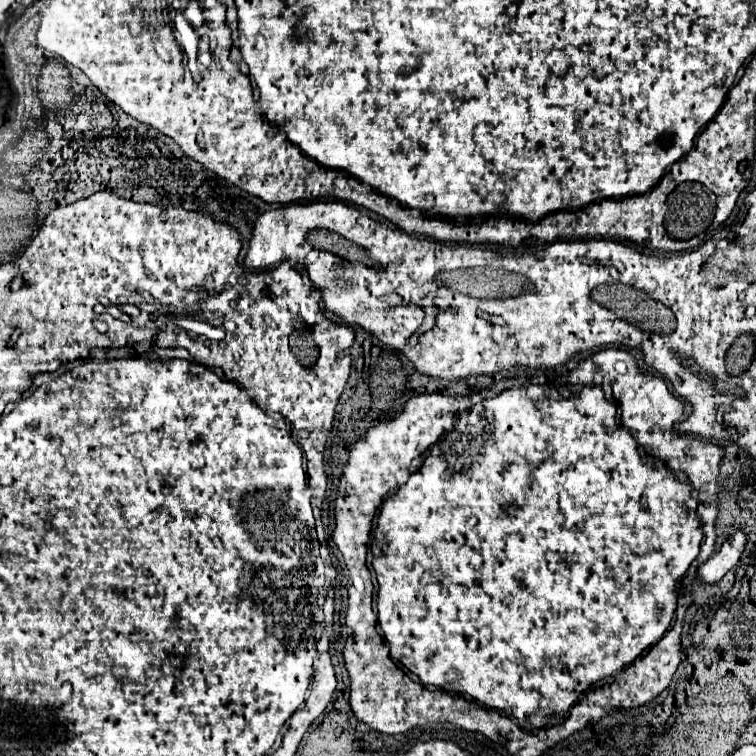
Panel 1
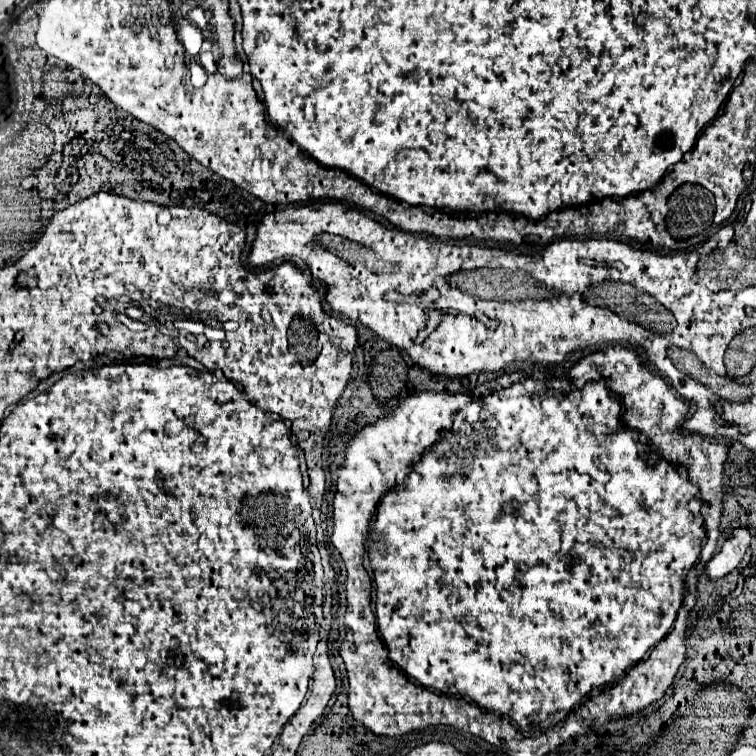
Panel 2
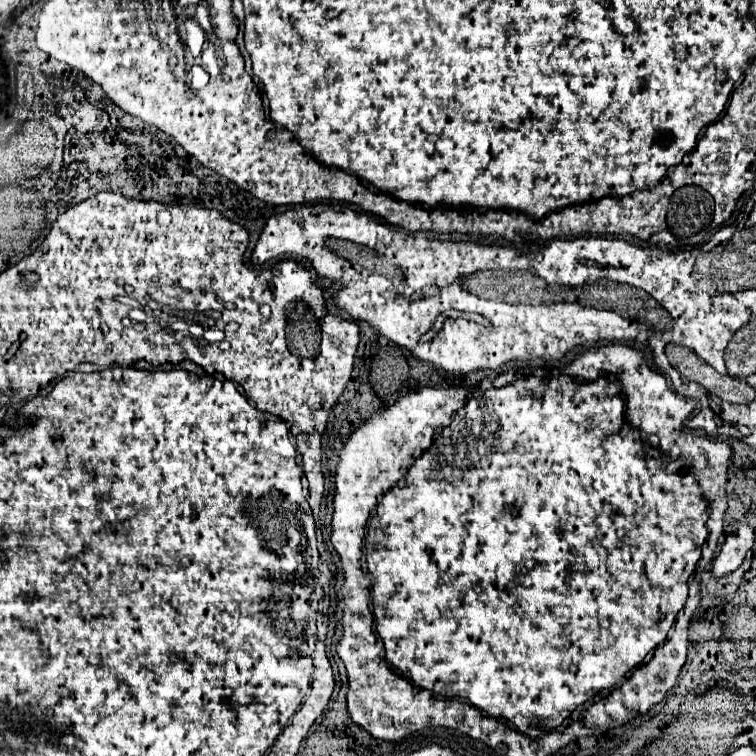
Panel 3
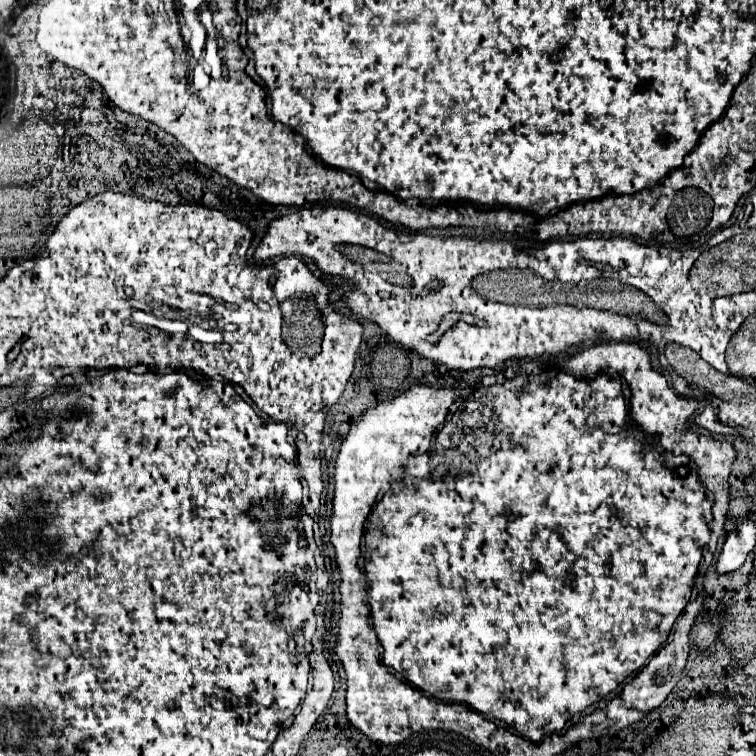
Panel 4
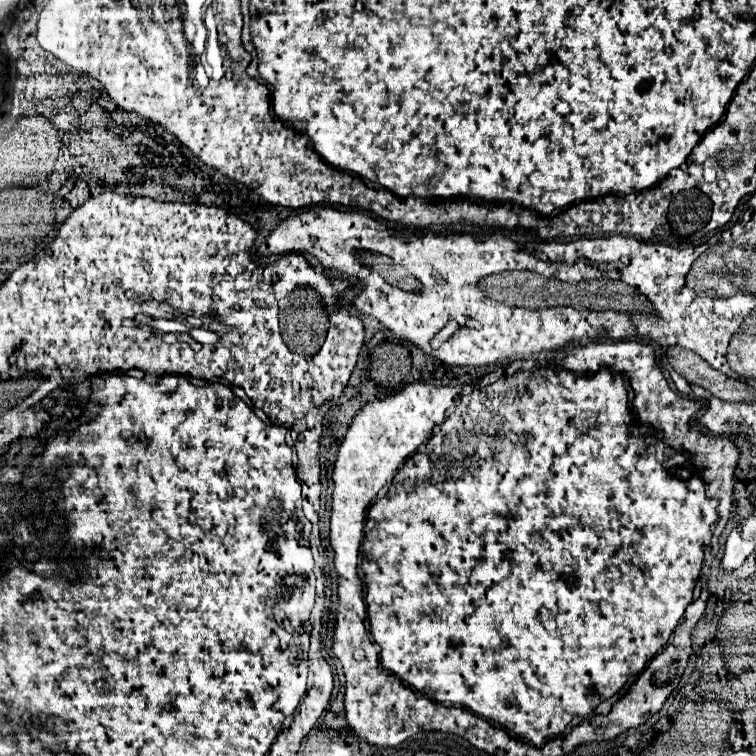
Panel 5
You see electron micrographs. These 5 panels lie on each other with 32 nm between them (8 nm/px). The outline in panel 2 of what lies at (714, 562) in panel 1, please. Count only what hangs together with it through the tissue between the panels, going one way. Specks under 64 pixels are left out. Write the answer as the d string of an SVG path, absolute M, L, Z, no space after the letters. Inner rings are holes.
M748 528L734 530L732 536L722 544L722 550L706 564L704 572L708 574L708 578L716 580L716 578L726 576L734 568L738 568L746 550L750 548L750 542L752 542L752 536L750 536Z

